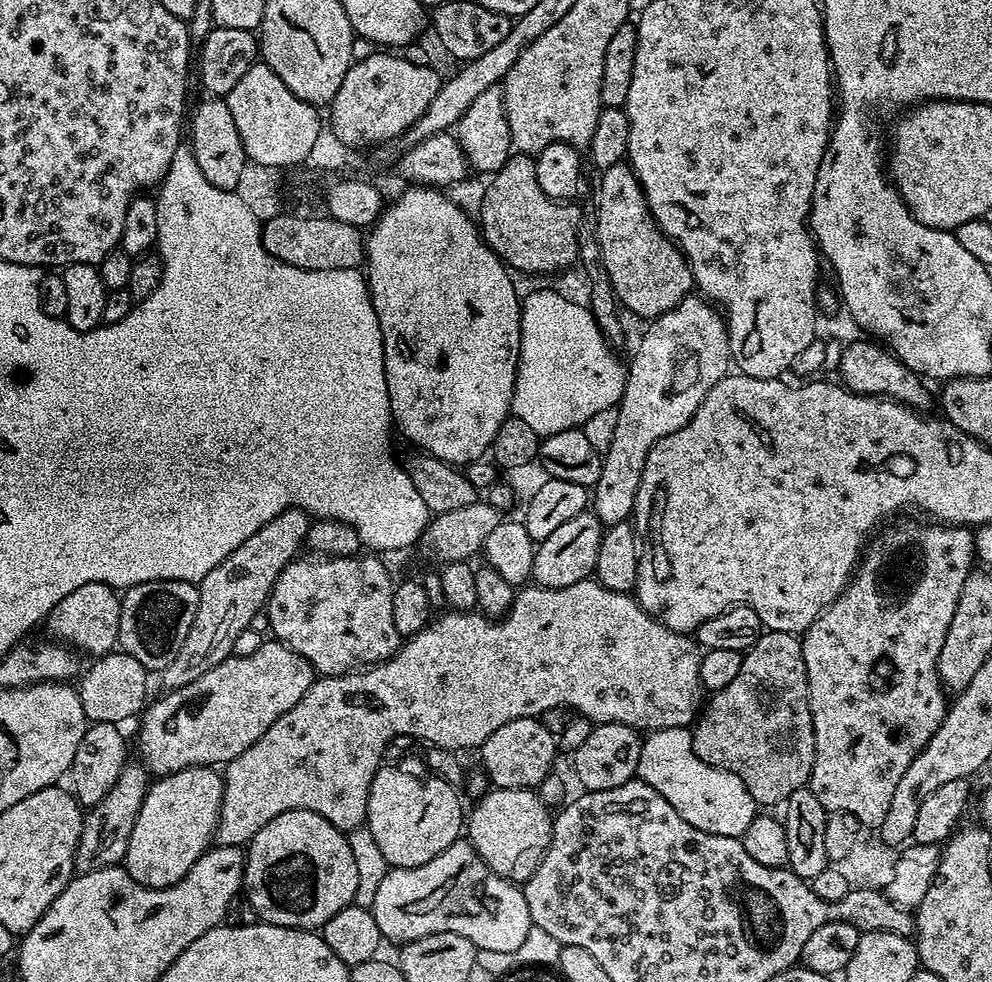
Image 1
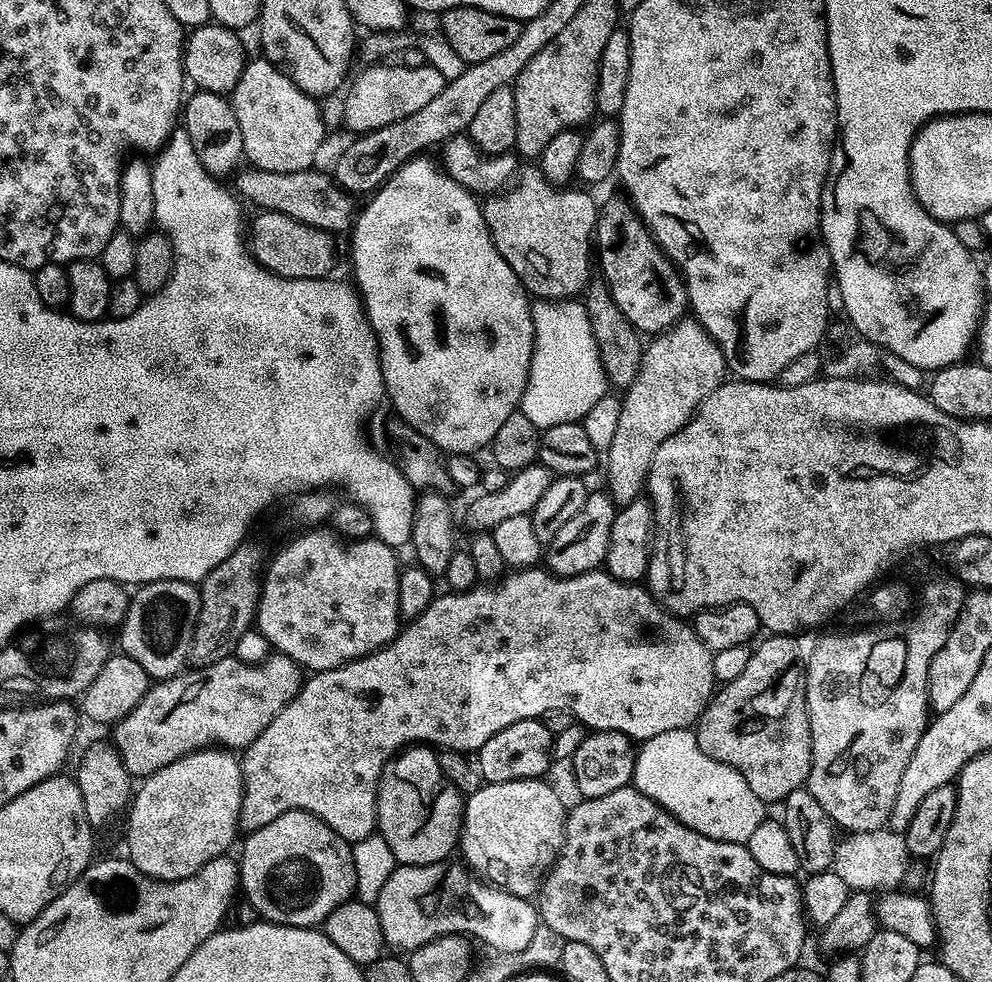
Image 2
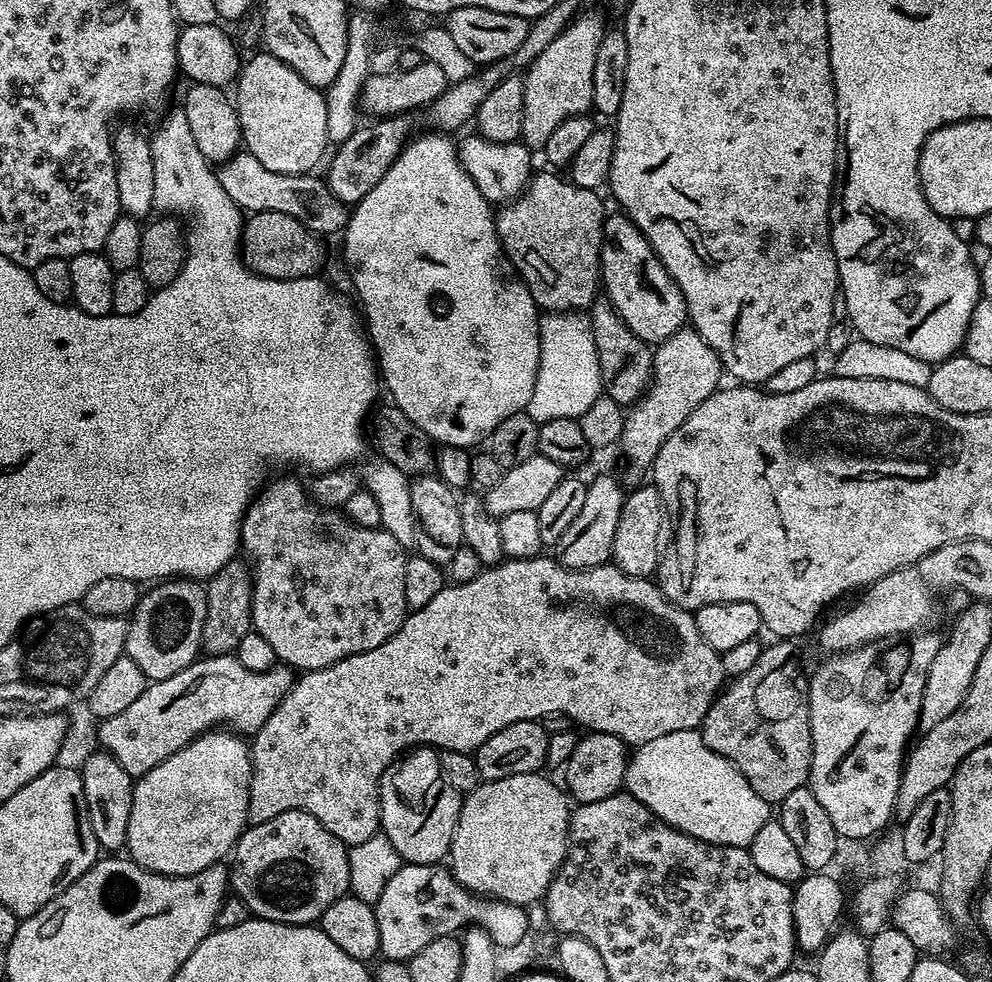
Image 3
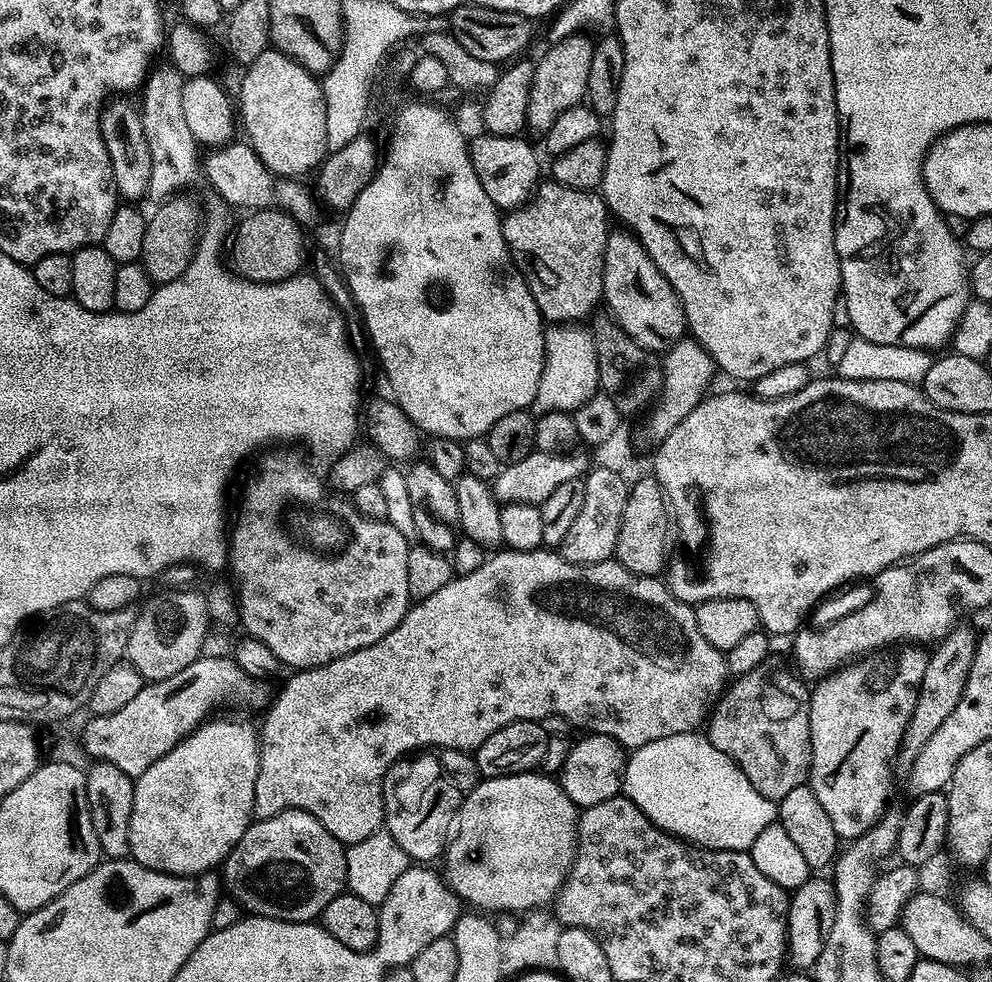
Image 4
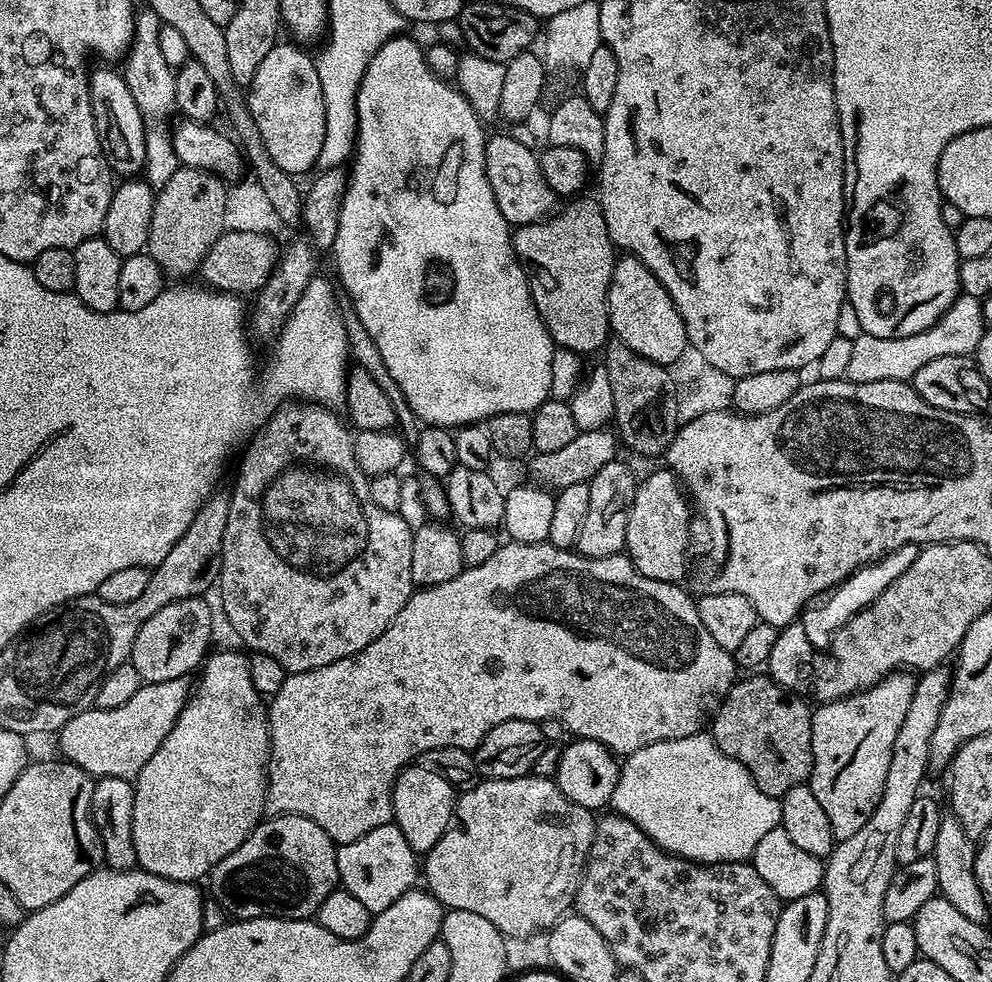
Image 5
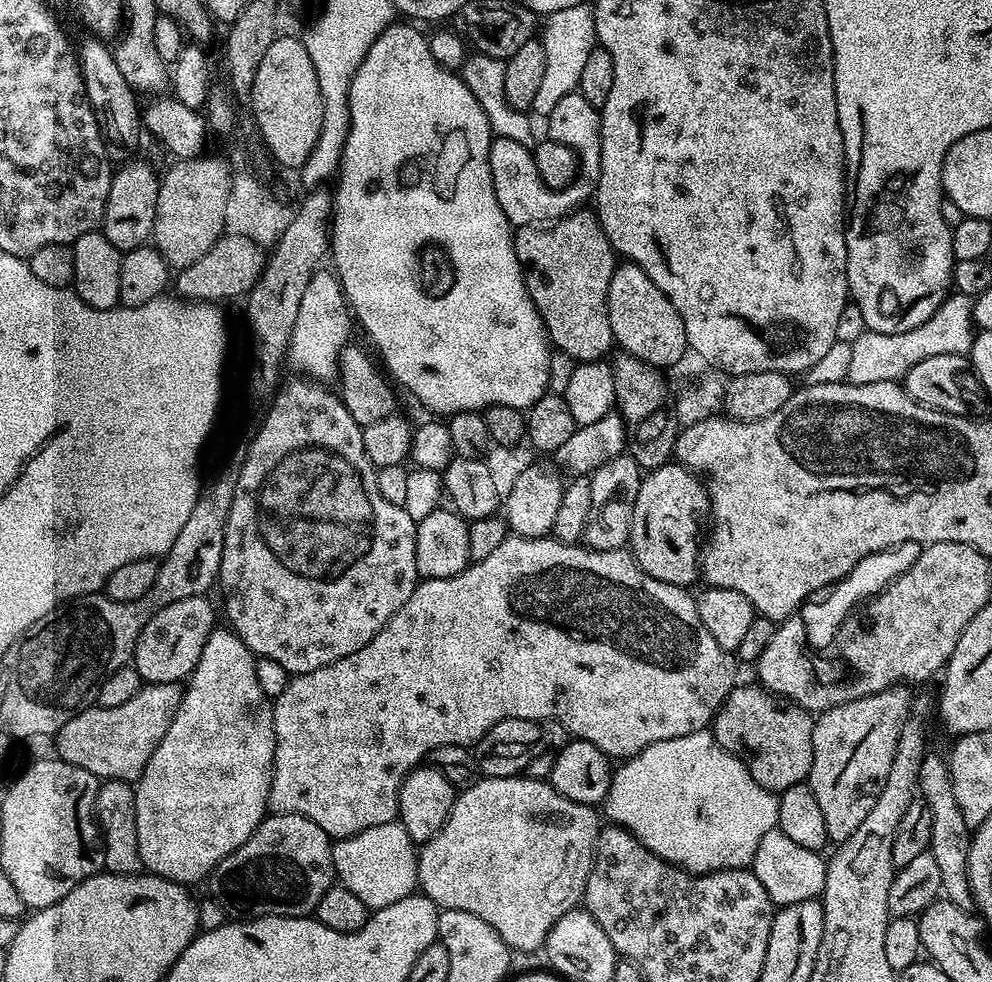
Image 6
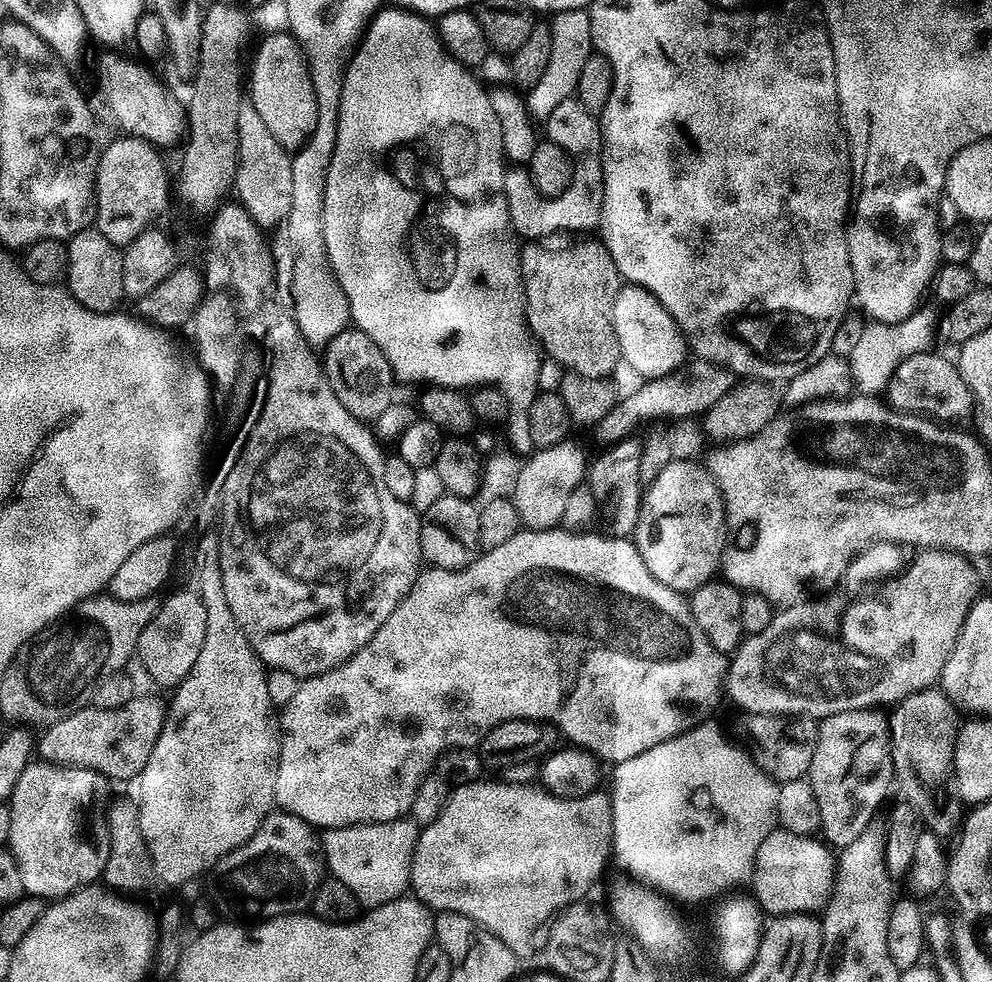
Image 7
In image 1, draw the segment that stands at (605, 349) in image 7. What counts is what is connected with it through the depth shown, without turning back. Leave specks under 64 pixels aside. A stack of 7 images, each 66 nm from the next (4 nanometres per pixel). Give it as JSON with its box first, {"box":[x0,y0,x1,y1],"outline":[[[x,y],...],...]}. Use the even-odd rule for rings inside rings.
{"box":[478,154,581,272],"outline":[[[514,154],[502,166],[502,170],[491,173],[488,189],[480,200],[478,227],[485,244],[504,261],[509,269],[520,272],[556,272],[567,264],[577,263],[576,235],[578,234],[581,209],[572,202],[552,200],[542,194],[538,186],[536,161],[528,154]]]}

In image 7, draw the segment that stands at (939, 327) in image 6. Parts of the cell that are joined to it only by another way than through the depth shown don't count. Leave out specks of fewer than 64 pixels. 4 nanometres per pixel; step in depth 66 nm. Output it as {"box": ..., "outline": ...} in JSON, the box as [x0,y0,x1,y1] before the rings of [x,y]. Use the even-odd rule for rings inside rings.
{"box":[847,306,936,395],"outline":[[[921,306],[908,320],[897,324],[871,321],[866,326],[850,352],[848,351],[847,359],[855,389],[865,395],[875,395],[887,389],[892,381],[894,370],[898,370],[898,366],[906,362],[906,358],[919,352],[929,351],[933,347],[932,339],[936,336],[936,312],[932,308]]]}

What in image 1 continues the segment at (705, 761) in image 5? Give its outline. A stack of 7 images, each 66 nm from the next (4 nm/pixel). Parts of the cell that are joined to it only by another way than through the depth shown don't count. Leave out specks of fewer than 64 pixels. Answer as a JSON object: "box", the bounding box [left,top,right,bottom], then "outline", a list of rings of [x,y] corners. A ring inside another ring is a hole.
{"box":[639,728,758,837],"outline":[[[657,728],[643,737],[639,779],[645,780],[690,826],[706,830],[706,834],[743,837],[746,826],[758,814],[756,799],[746,790],[738,774],[710,766],[692,749],[692,733],[688,728]]]}

